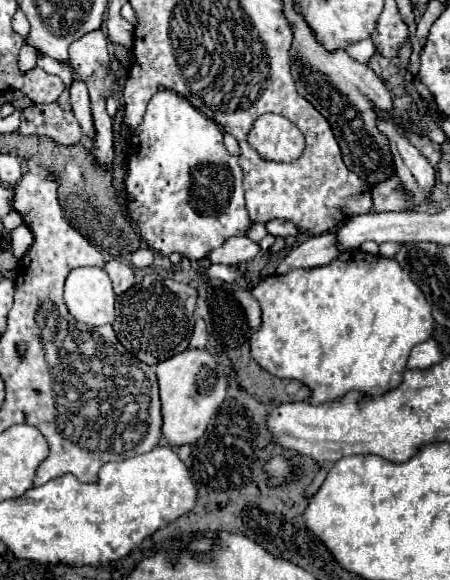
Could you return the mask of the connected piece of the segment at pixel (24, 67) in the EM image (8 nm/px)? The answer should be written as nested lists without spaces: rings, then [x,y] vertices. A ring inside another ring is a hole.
[[[23,46],[21,48],[21,54],[19,54],[19,68],[21,72],[27,72],[27,70],[33,70],[37,66],[37,52],[33,52],[35,48],[31,46]]]

